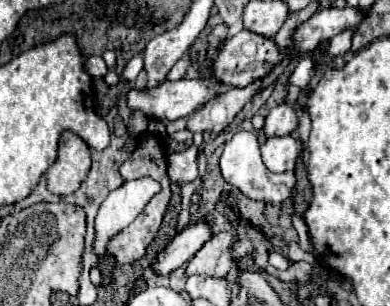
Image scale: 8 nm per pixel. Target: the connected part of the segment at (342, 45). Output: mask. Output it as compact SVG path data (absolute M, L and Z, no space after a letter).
M350 29L350 31L342 31L342 33L334 35L334 37L330 39L330 43L328 43L328 47L326 47L324 55L326 55L328 59L334 59L334 57L338 57L338 55L344 55L346 51L350 51L352 33L354 33L354 29Z

